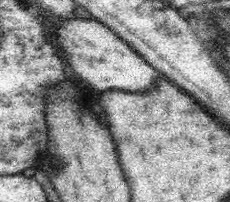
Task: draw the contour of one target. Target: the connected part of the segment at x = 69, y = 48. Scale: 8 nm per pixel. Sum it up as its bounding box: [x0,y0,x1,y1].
[52,17,158,93]

